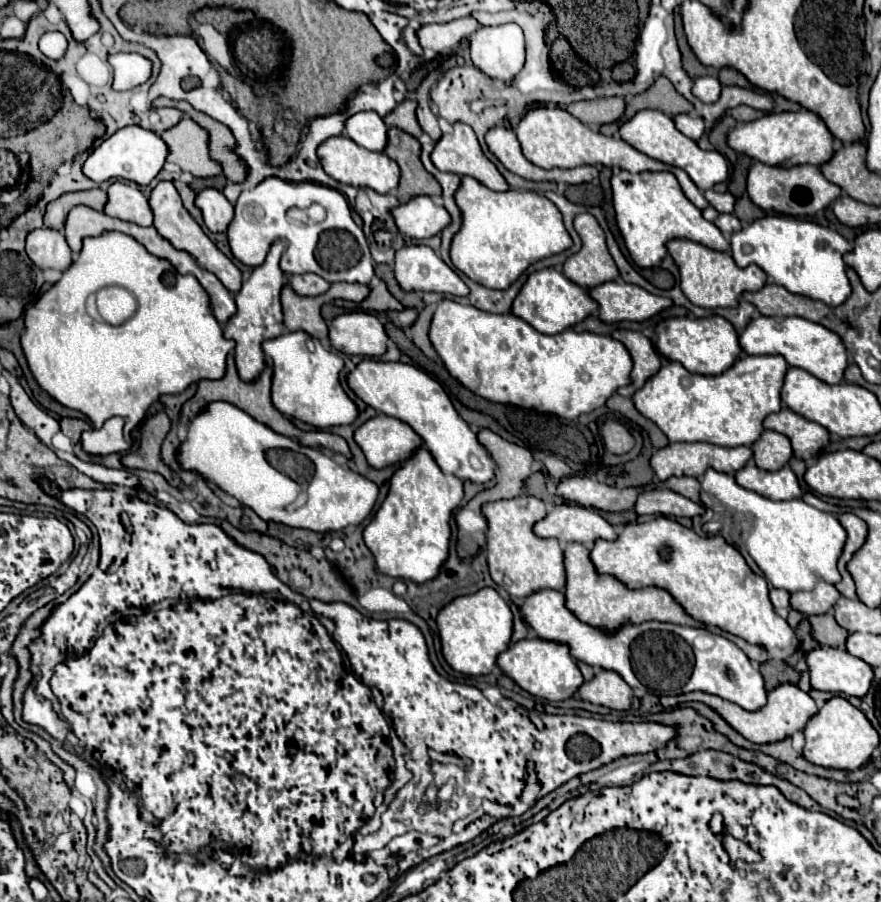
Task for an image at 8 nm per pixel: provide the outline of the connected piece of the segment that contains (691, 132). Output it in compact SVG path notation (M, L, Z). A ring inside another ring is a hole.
M682 113L682 115L674 117L674 123L676 123L676 127L678 127L686 137L690 137L690 139L694 139L694 141L698 141L698 139L704 135L704 131L706 131L706 125L704 125L702 117L692 115L692 113Z

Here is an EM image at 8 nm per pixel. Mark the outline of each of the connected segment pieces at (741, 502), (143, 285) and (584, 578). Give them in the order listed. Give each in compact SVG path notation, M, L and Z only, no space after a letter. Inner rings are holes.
M708 469L702 477L702 489L704 493L716 497L732 513L752 513L756 517L756 525L750 529L750 535L744 537L744 545L772 587L796 593L814 589L816 581L820 579L828 583L838 583L842 579L838 573L838 557L846 545L846 529L834 515L824 513L802 499L766 499L740 487L734 481L734 475L714 469Z
M114 231L84 239L80 255L64 271L62 279L48 289L36 305L26 309L24 323L22 349L38 385L64 407L88 415L96 429L100 429L110 417L124 417L124 438L127 442L132 442L130 433L140 427L148 407L160 395L178 395L188 385L202 379L222 379L226 373L226 357L234 349L234 341L224 339L222 327L212 313L210 297L206 297L206 291L194 275L180 275L170 261L148 253L134 237ZM108 285L128 289L138 301L136 313L118 327L94 321L84 307L88 295Z
M568 543L564 549L564 565L566 565L566 607L584 623L602 627L612 633L624 623L642 623L642 621L668 621L676 625L688 627L704 627L700 621L690 617L674 597L660 587L644 587L644 589L628 589L622 581L612 575L598 573L594 563L586 557L590 549L582 543Z

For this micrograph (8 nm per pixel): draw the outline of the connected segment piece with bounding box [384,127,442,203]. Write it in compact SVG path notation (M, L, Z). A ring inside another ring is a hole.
M392 127L388 131L388 147L384 153L400 165L402 177L400 177L398 197L402 203L418 195L428 195L434 199L442 195L440 183L424 169L420 161L420 151L422 147L416 137L408 135L398 127Z

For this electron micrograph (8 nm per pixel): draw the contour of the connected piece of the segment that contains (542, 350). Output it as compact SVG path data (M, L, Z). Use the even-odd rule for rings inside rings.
M444 299L434 313L430 341L442 357L450 375L476 395L494 403L510 403L526 409L554 413L564 419L576 419L606 405L606 401L612 397L612 393L616 393L618 387L632 383L632 357L624 343L610 335L596 335L588 331L576 333L574 329L564 329L556 335L544 335L512 313L496 315L480 311L472 305L460 305L450 299Z

